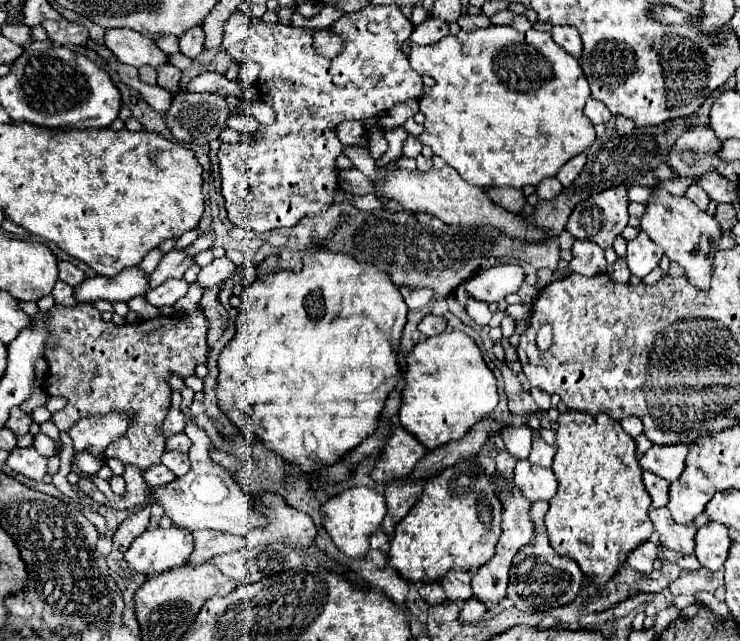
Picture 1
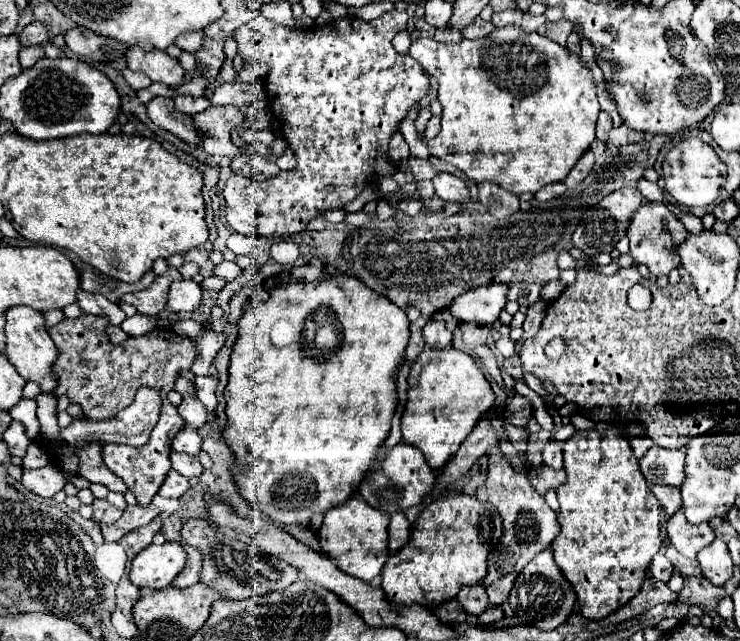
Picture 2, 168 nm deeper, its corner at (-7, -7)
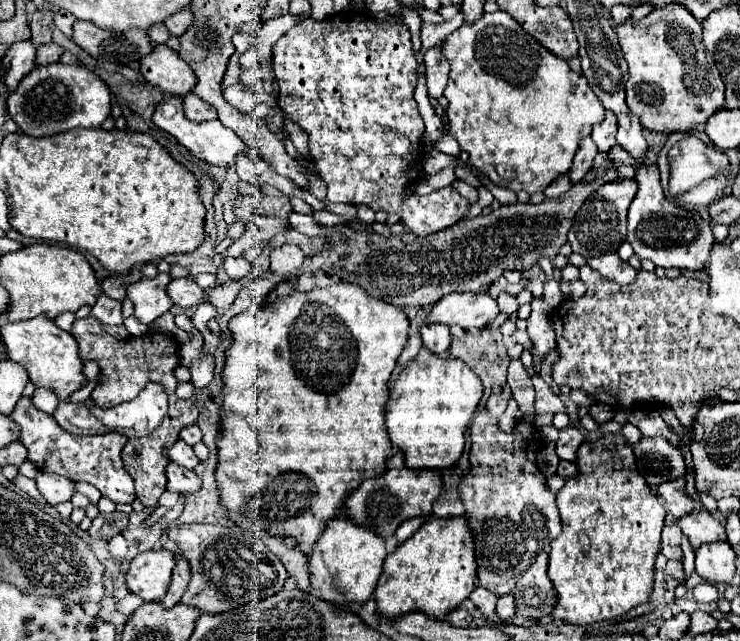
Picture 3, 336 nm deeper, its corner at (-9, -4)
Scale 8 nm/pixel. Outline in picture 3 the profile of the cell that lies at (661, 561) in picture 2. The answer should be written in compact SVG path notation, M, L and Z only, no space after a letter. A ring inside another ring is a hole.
M668 561L666 567L664 567L664 573L670 575L670 577L674 577L674 579L680 581L680 583L684 583L684 579L686 579L686 575L684 575L684 567L682 567L682 561Z

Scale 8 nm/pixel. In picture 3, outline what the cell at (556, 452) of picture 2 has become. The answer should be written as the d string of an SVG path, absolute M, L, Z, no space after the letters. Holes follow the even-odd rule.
M576 427L560 429L560 439L556 441L556 455L566 461L576 461L576 451L584 441L586 441L586 437L580 429L576 429Z

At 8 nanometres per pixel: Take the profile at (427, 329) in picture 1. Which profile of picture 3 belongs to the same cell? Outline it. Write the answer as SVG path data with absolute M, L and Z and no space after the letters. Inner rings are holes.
M422 325L420 335L424 341L424 347L436 355L444 355L450 349L452 335L446 325Z

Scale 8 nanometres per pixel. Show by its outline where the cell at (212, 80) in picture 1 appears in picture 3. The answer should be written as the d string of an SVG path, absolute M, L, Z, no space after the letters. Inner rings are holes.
M238 83L238 85L224 89L224 99L242 113L252 113L256 107L256 99L254 99L250 87L244 83Z

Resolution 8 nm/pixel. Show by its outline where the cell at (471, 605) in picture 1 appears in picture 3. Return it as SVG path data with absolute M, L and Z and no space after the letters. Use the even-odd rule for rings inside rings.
M512 593L498 597L498 615L500 615L504 621L510 619L510 617L514 615L514 611L516 611L516 605L514 605Z

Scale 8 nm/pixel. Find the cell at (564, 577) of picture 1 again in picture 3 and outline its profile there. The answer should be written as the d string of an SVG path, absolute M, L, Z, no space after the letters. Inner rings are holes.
M540 551L532 567L522 575L522 579L514 589L518 613L522 613L526 619L538 621L554 611L556 593L554 585L548 579L546 569L548 569L548 553Z

